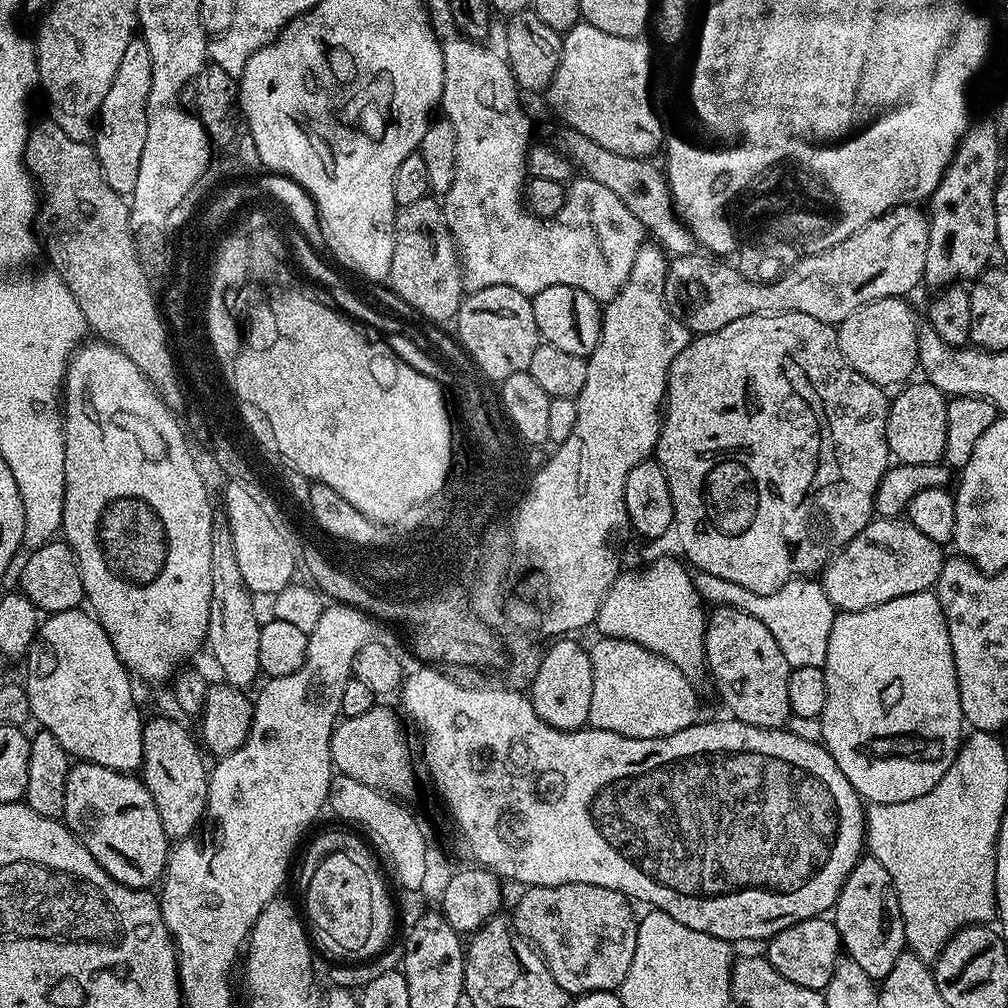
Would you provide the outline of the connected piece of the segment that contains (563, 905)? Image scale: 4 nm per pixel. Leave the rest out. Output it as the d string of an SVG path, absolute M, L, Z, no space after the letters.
M589 884L528 886L521 892L520 905L510 915L510 923L519 936L538 949L554 974L554 982L572 998L592 991L616 992L630 970L636 945L638 916L632 913L628 897L618 890Z

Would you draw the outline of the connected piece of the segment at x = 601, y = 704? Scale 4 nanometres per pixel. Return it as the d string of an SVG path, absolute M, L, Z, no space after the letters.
M600 638L597 641L597 644L591 645L590 648L594 674L594 694L590 694L588 715L588 724L591 727L610 730L614 734L630 738L662 738L678 734L678 730L686 730L686 726L697 723L693 681L680 672L678 666L629 640Z

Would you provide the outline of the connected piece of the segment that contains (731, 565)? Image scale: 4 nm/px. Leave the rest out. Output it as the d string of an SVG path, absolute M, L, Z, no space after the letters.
M773 312L771 316L743 316L720 330L689 339L678 358L674 358L668 372L666 411L654 449L654 459L662 466L670 486L674 506L674 537L684 551L683 559L697 572L717 575L760 595L773 594L791 580L819 573L841 548L845 548L874 519L876 491L890 467L886 442L890 396L884 392L887 391L881 385L870 382L844 361L844 355L836 345L836 328L826 322L818 322L818 318L810 318L810 314Z

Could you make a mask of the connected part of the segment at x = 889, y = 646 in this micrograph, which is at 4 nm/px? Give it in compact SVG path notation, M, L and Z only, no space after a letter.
M935 591L906 594L902 598L882 602L882 606L874 606L861 612L840 612L835 617L833 626L830 627L823 670L826 678L826 706L818 718L821 724L821 741L834 758L834 762L838 762L838 770L846 774L850 786L854 786L857 794L868 804L893 804L894 802L910 802L910 798L922 798L926 790L934 790L934 786L942 782L942 774L950 770L956 751L962 743L962 733L965 731L963 728L966 728L958 690L958 674L950 646L950 634Z

